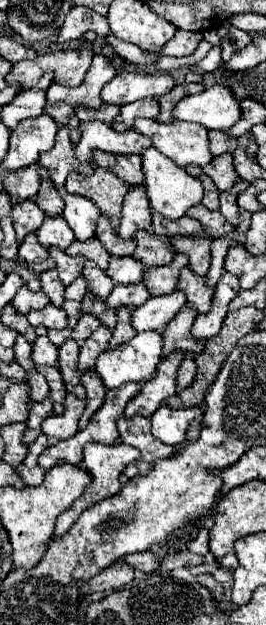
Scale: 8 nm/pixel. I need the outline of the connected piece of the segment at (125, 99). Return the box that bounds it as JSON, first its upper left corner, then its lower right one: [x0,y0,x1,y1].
[103,71,175,105]

